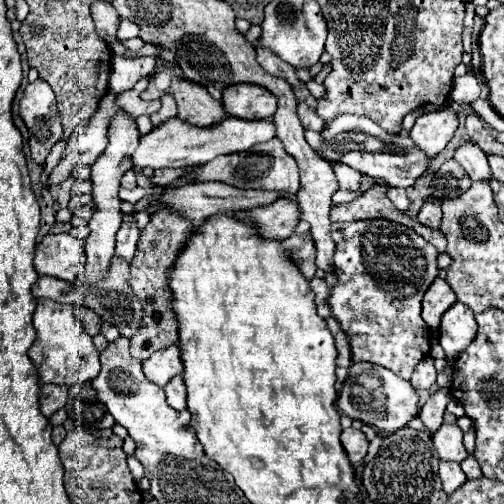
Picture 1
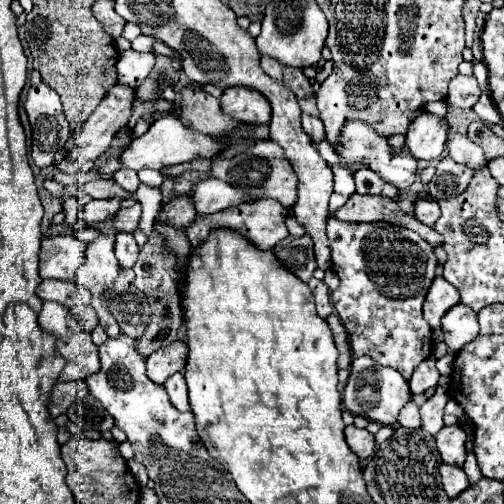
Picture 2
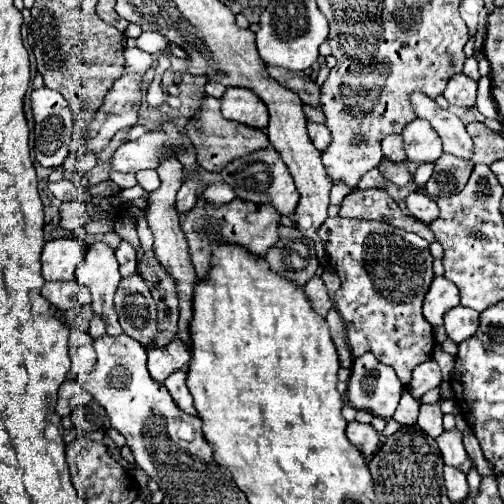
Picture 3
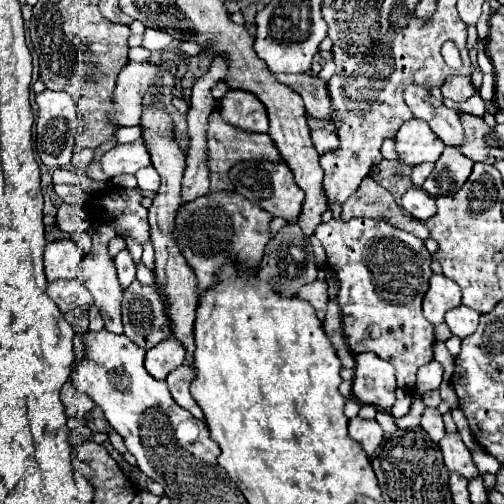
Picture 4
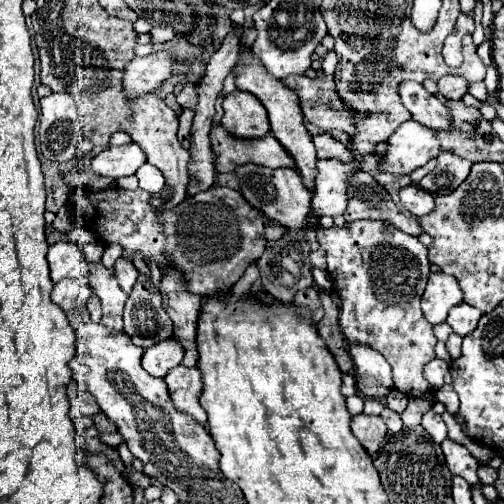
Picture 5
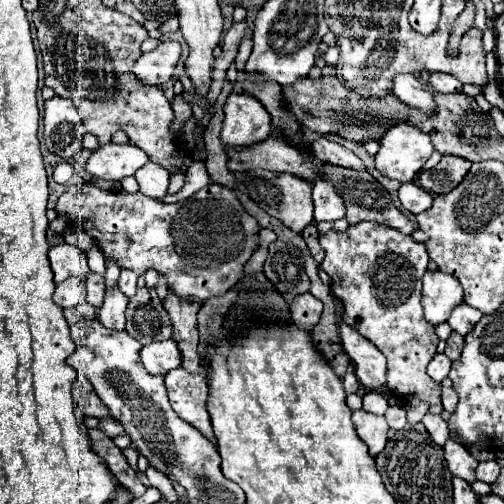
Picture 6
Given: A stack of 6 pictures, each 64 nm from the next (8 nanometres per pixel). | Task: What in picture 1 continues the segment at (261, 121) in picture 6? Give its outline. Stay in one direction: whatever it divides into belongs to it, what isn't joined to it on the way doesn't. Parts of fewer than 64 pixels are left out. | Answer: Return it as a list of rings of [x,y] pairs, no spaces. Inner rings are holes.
[[[234,84],[224,88],[222,106],[228,116],[240,120],[268,120],[276,112],[276,98],[254,84]]]

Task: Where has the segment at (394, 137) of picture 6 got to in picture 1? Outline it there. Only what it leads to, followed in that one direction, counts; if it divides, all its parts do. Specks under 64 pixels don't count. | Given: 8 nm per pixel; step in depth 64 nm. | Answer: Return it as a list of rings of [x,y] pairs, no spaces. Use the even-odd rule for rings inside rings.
[[[444,108],[440,112],[418,116],[414,128],[410,130],[410,138],[418,150],[422,150],[428,158],[434,158],[444,150],[456,128],[458,118],[450,108]]]

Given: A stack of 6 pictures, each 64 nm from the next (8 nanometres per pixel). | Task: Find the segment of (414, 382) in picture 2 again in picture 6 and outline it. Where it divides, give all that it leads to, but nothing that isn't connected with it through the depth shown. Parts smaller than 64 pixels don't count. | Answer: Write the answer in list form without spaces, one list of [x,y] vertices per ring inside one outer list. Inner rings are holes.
[[[436,354],[432,360],[430,360],[430,364],[428,364],[428,374],[430,374],[430,378],[432,380],[436,380],[436,382],[442,382],[446,376],[448,376],[448,372],[450,372],[450,358],[446,356],[446,354]]]

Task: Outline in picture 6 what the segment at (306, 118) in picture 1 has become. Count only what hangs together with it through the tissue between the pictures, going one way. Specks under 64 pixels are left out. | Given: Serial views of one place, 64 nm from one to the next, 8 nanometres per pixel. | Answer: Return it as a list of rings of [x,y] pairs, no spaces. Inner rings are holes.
[[[320,138],[312,144],[316,148],[316,152],[320,156],[324,156],[328,162],[332,164],[340,164],[340,166],[348,166],[348,168],[354,168],[354,170],[366,170],[364,162],[354,154],[350,152],[348,148],[344,148],[342,144],[336,144],[336,142],[330,142],[326,138]]]

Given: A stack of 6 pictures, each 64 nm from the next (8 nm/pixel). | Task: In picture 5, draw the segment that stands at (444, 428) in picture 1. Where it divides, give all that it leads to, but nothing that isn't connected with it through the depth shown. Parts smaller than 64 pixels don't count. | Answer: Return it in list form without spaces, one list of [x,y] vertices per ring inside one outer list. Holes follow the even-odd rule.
[[[446,438],[442,442],[442,452],[446,456],[446,466],[450,468],[452,474],[462,476],[470,486],[480,484],[480,480],[476,476],[476,468],[480,466],[480,462],[464,446],[460,446],[458,442]]]

